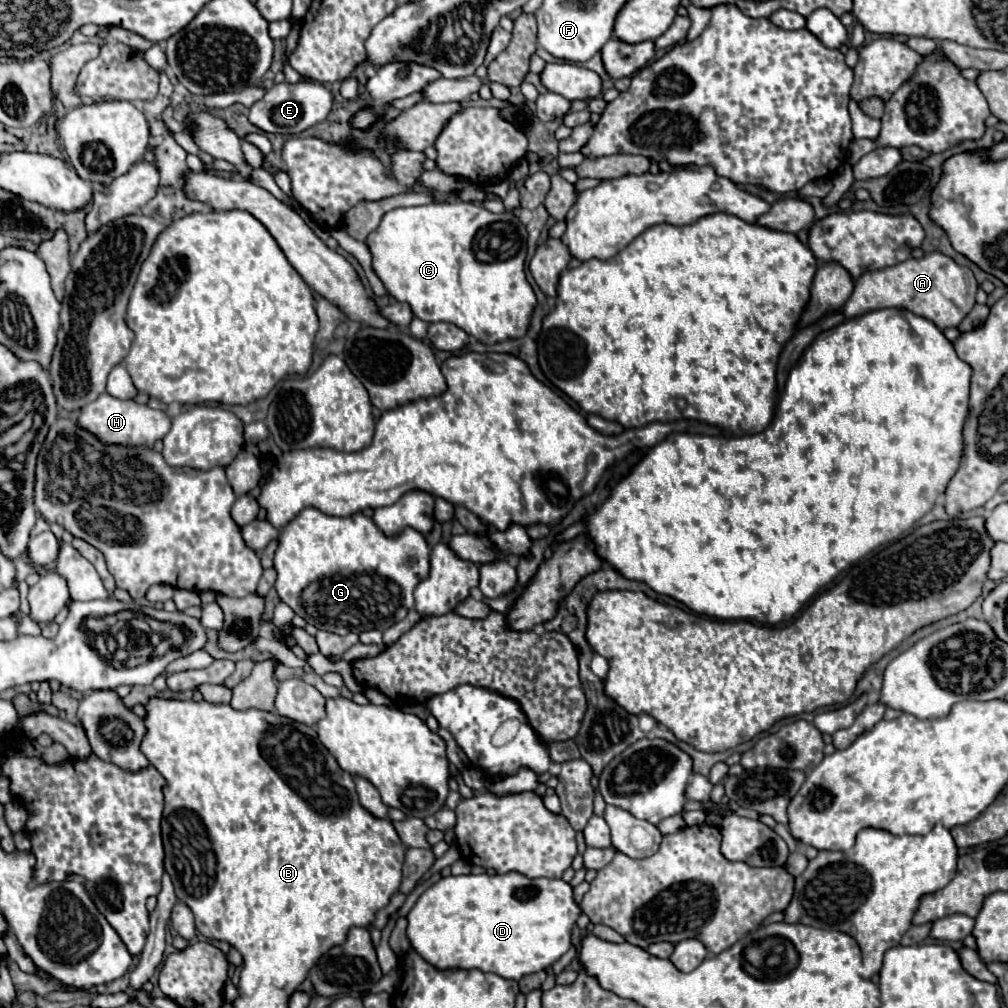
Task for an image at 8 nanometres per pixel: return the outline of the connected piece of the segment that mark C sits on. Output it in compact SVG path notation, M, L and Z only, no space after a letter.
M463 201L401 207L383 215L381 225L369 233L367 247L373 255L373 269L387 293L397 301L407 303L415 317L427 323L453 323L487 345L525 335L537 299L523 271L527 231L513 213L495 215L483 205Z

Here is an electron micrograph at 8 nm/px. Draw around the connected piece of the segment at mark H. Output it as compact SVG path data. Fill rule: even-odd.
M103 393L93 403L81 409L79 421L85 431L93 433L105 445L125 445L125 447L153 447L157 439L163 439L171 429L171 419L161 409L151 409L147 405L139 405L135 401L117 399L109 393Z

